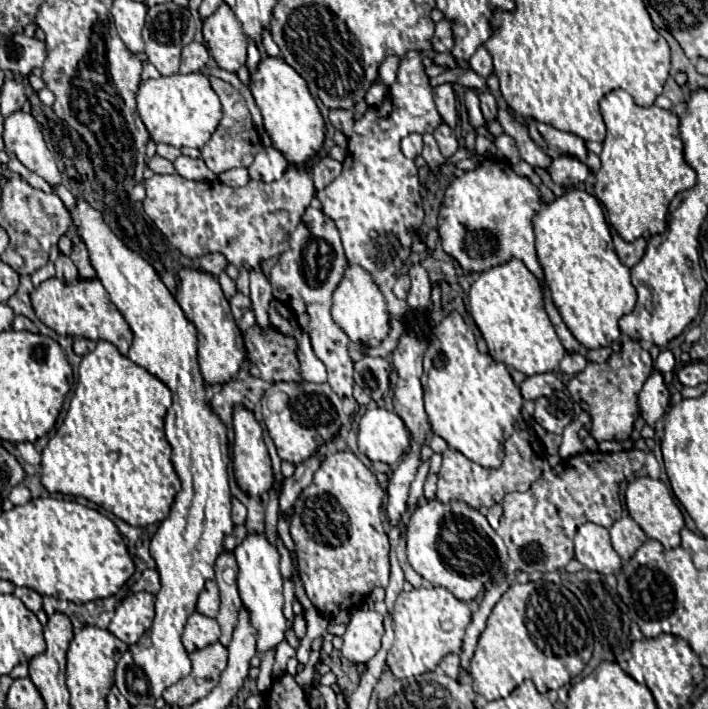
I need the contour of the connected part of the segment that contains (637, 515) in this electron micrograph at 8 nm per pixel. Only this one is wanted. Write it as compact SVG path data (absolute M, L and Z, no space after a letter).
M636 477L634 481L630 481L626 489L626 507L630 517L642 527L642 531L650 539L660 541L666 549L674 549L676 545L680 545L680 529L684 527L684 517L676 501L672 499L668 487L660 479Z

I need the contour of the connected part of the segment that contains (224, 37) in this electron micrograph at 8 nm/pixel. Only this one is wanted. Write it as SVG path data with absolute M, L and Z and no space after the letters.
M226 3L202 21L202 35L220 69L236 73L238 67L246 63L246 35Z

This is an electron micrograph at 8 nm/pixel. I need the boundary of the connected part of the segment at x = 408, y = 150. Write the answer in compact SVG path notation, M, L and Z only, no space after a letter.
M410 133L408 137L402 139L402 153L408 157L408 159L414 159L416 155L422 153L422 135L418 133Z

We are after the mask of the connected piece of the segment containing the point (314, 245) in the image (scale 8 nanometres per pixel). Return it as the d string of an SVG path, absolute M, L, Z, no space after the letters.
M308 207L300 225L290 237L290 249L284 251L276 265L270 271L270 285L274 299L290 309L290 313L300 319L300 315L308 315L310 325L300 325L312 339L312 349L316 357L326 365L328 371L328 385L334 389L338 397L352 397L352 359L348 355L348 337L346 333L334 323L330 315L332 293L344 277L348 261L344 257L344 249L340 243L340 233L334 221L324 215L320 209Z

